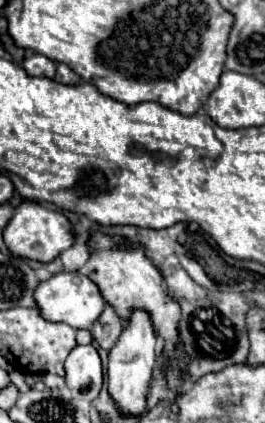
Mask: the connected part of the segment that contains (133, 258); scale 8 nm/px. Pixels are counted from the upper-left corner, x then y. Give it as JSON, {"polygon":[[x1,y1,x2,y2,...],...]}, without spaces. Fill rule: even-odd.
{"polygon":[[93,234,89,244,91,244,91,256,87,264,79,270,85,276,89,276,101,290,103,298,107,304,111,304,117,314,121,314,121,320,125,322,127,316,131,314,133,308,143,308,151,314,151,320,155,324,157,334,165,340,165,354,171,356,173,344,177,342,177,322,181,318,179,304,173,302,165,290,161,288,161,274,159,270,149,262,149,258,143,254,139,246,131,246,133,250,123,250,119,248,121,238,111,238,105,234]]}

